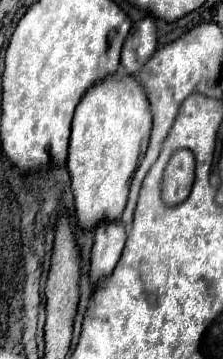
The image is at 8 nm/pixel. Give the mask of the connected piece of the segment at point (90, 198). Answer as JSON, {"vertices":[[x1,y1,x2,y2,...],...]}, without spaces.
{"vertices":[[115,72,107,82,91,86,83,96,83,102,79,102,75,110,67,156,75,212,81,228,95,228,103,218,121,218,129,194,129,182,139,164,143,142,149,140,151,126,153,114,137,76]]}

